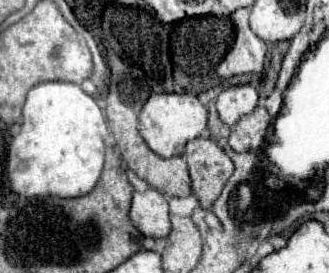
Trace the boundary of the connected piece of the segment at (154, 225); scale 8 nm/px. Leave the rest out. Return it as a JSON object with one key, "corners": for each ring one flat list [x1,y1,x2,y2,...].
{"corners":[[157,189,133,193,131,221,145,237,167,237,171,233,169,203]]}

